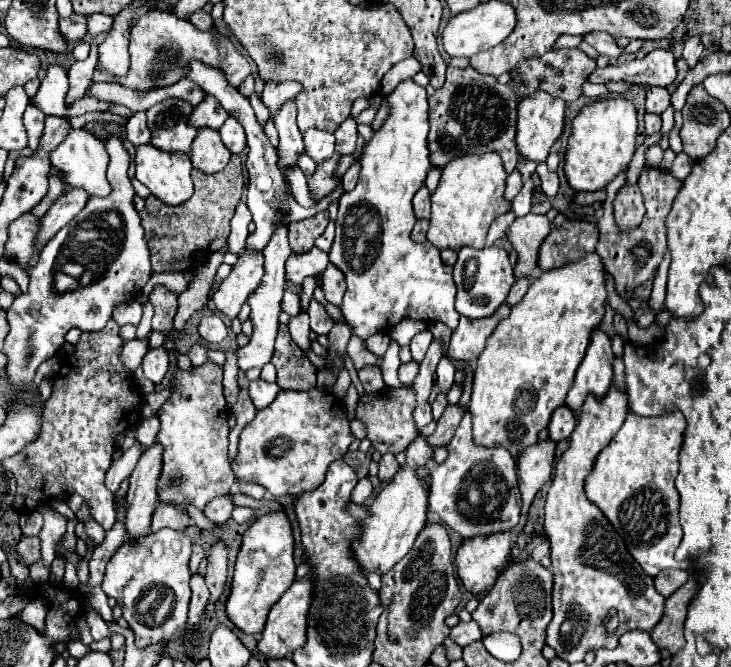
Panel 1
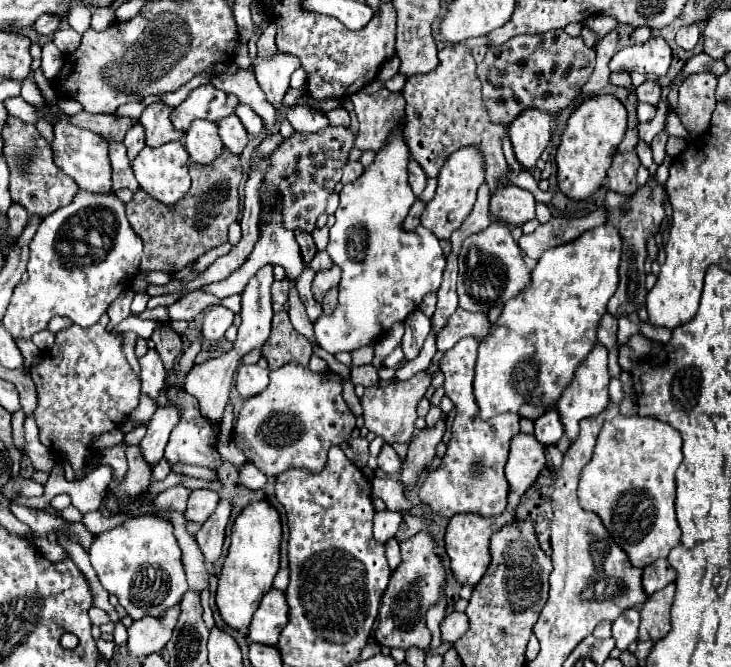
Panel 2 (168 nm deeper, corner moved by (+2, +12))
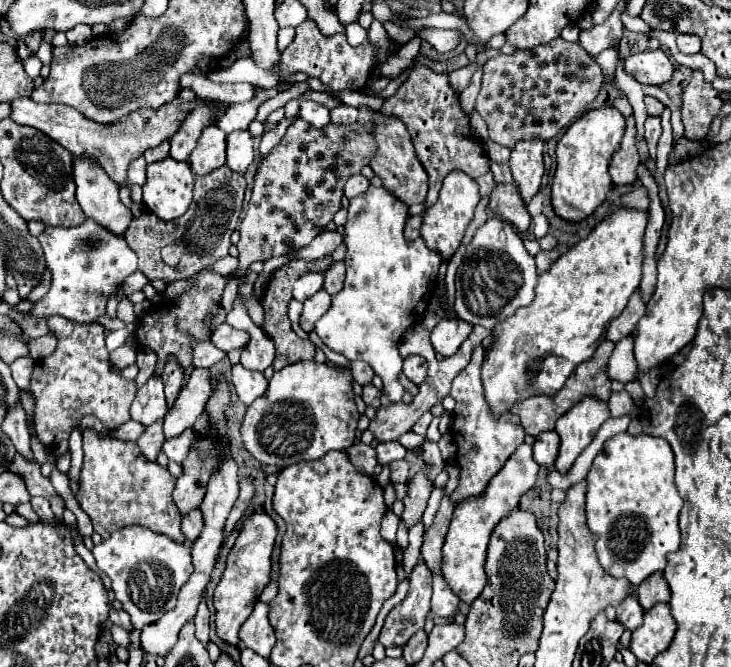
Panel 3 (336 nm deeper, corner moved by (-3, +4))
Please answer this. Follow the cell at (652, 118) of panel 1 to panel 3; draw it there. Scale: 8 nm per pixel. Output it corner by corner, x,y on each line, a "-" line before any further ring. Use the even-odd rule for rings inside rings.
648,116
644,128
646,128
646,140
648,140
648,144
650,144
650,156
654,158
654,154
656,154
656,142
658,142
658,138
660,138
660,134
662,134
660,116

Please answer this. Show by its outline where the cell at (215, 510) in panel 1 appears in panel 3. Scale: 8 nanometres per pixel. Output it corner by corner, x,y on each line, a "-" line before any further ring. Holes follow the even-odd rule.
194,508
192,512
188,512
184,518
182,518
182,532
186,534
188,540
196,540
200,536
204,528
204,518
202,518
202,512
200,508

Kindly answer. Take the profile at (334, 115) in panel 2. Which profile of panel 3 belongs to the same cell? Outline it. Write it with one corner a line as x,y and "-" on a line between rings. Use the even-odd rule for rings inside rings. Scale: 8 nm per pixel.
342,104
342,106
334,108
334,110
330,110
330,118
332,118
332,122
334,122
334,124
350,126
350,124
354,124
354,122
356,122
356,118
358,118
358,110
356,110
356,108
352,108
352,106

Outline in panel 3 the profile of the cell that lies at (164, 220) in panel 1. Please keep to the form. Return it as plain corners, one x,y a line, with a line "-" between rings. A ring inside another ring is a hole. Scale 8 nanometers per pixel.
222,166
212,170
210,174
196,176
192,204
180,218
164,222
148,210
144,210
142,216
132,218
124,238
140,258
138,270
144,272
148,280
160,278
164,282
174,282
192,276
202,268
208,268
218,258
224,258
230,248
230,236
236,230
242,212
244,190
244,174
232,172
228,166

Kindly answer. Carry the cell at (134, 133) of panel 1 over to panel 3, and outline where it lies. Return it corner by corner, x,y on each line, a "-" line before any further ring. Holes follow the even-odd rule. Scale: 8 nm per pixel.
138,156
136,160
130,162
130,168
128,168
128,180
134,182
134,184
144,184
146,180
146,160
144,156

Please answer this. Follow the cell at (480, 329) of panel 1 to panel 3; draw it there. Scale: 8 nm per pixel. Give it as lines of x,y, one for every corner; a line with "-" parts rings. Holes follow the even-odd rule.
460,318
440,320
440,324
430,332
430,342
438,354
452,356
468,338
470,332
472,332
472,324

